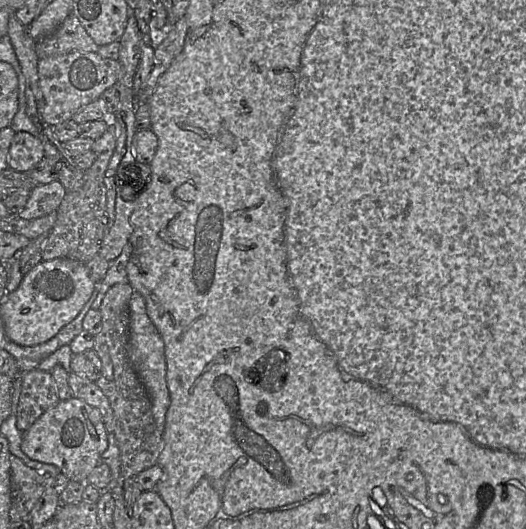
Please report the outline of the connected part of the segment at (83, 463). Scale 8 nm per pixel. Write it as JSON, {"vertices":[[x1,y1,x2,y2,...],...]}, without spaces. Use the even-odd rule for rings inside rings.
{"vertices":[[80,399,59,400,52,408,45,411,25,432,23,432,21,449,32,460,57,467,68,481,85,483,87,476,100,464,100,457,107,448,107,433,101,414]]}

